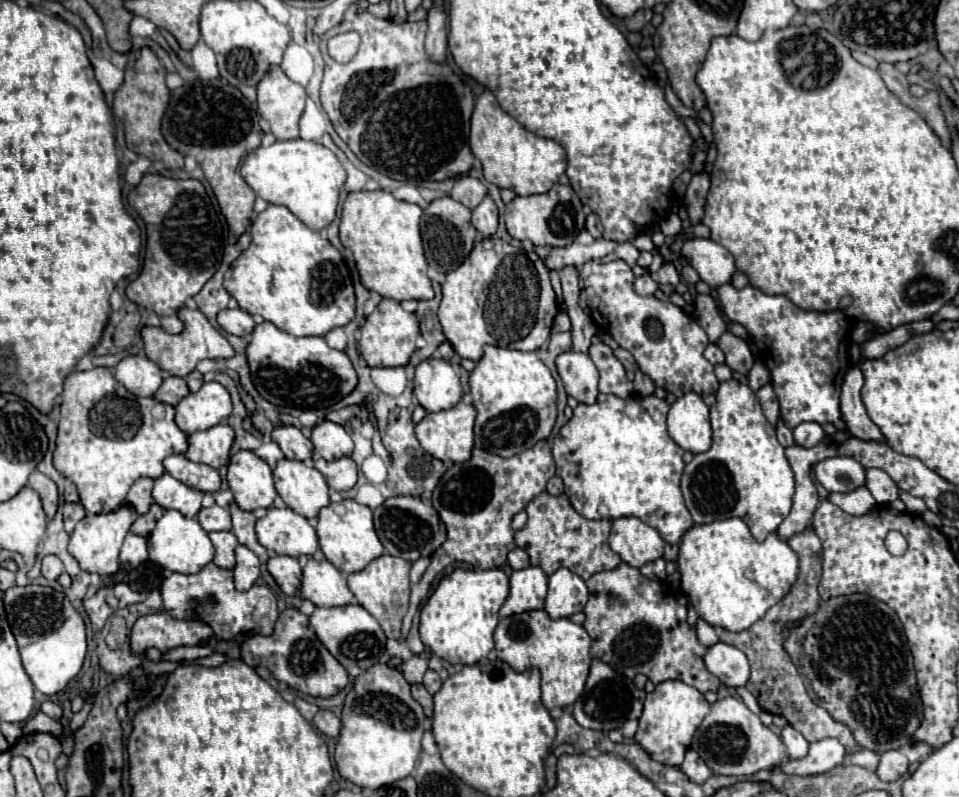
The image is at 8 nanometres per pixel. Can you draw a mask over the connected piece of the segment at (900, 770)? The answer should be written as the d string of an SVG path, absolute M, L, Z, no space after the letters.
M886 751L880 757L880 779L896 781L908 773L908 759L902 751Z

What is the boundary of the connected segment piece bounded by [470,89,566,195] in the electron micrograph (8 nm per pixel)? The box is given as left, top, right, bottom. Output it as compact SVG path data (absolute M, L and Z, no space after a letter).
M484 89L484 93L476 99L470 129L470 149L474 157L480 159L486 181L500 189L508 187L516 195L544 193L566 171L566 151L556 141L534 135L504 113L490 89Z

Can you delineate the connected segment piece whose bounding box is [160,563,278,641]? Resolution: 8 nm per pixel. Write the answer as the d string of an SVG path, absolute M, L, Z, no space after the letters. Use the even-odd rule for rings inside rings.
M208 563L202 571L194 575L184 575L184 573L172 573L168 579L162 583L162 599L164 599L164 609L172 613L178 619L192 619L200 617L204 619L212 629L216 639L238 639L238 637L250 637L250 635L270 635L274 629L274 623L278 619L278 607L274 601L274 595L268 587L264 585L254 585L246 593L236 591L234 587L234 577L232 571L216 567L214 563ZM262 599L270 599L270 611L262 615L262 619L256 619L254 613L260 605Z

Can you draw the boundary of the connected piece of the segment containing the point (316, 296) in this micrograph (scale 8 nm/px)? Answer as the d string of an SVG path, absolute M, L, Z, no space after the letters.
M268 205L268 209L256 217L252 223L252 243L226 271L224 289L238 301L242 311L258 315L294 337L322 337L334 327L344 327L354 319L354 285L340 251L282 205Z

